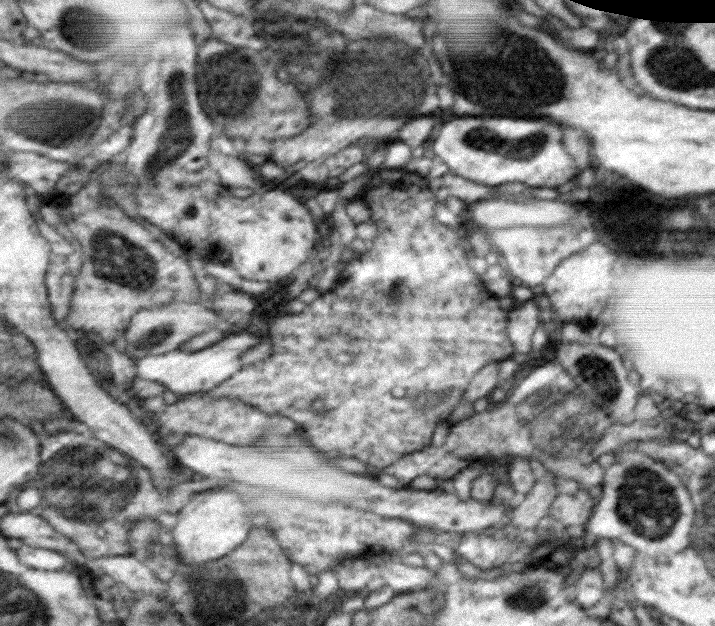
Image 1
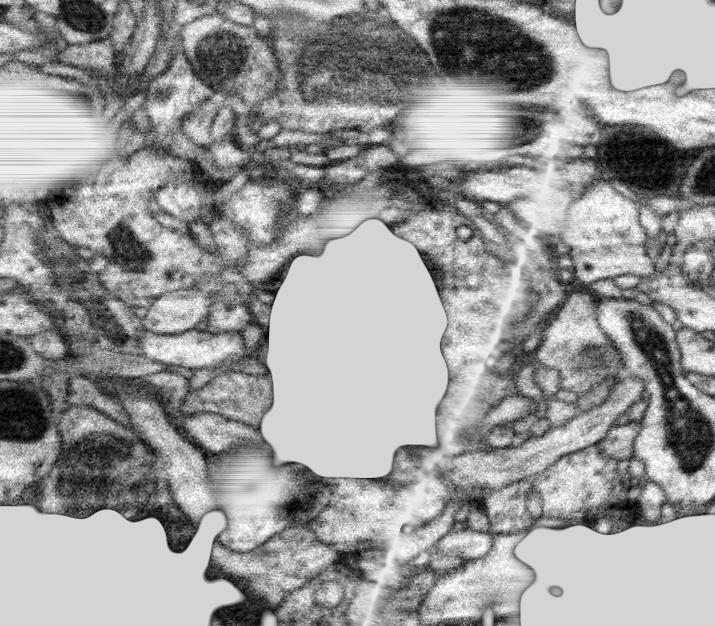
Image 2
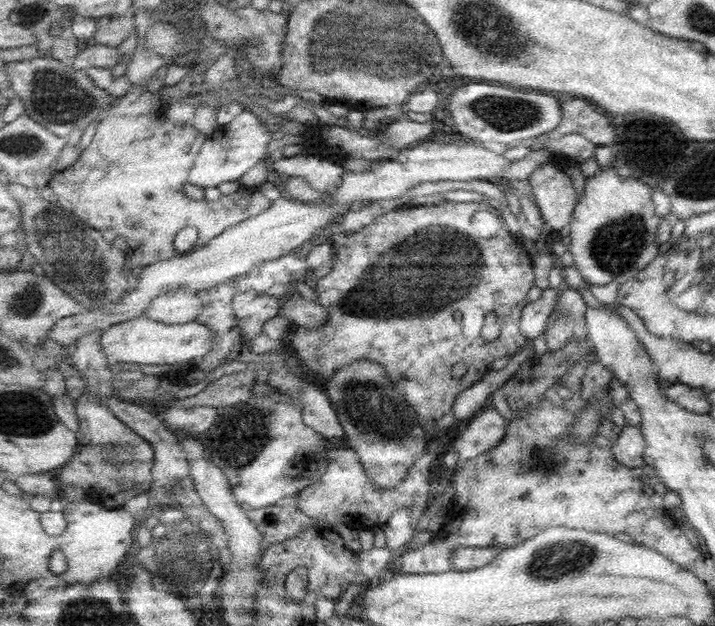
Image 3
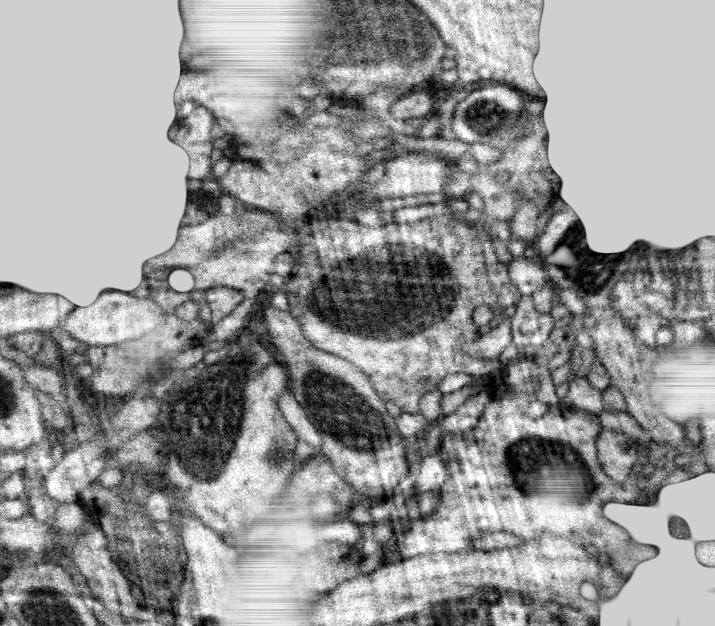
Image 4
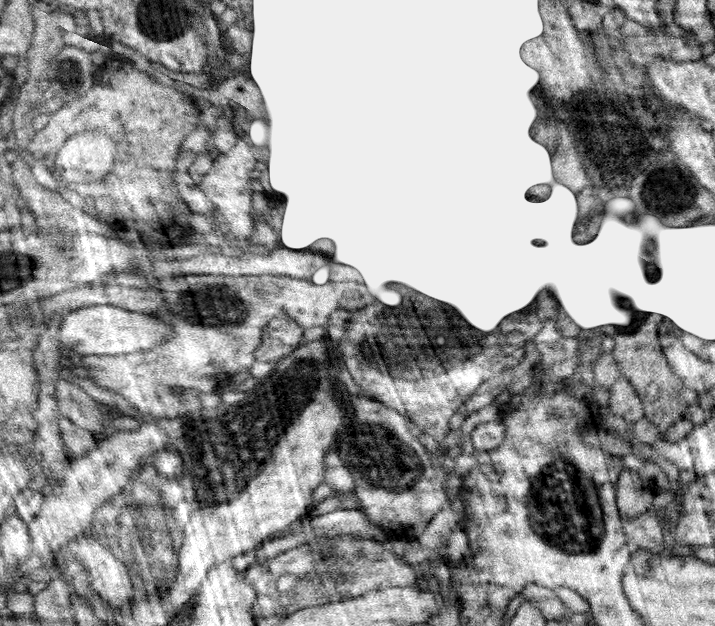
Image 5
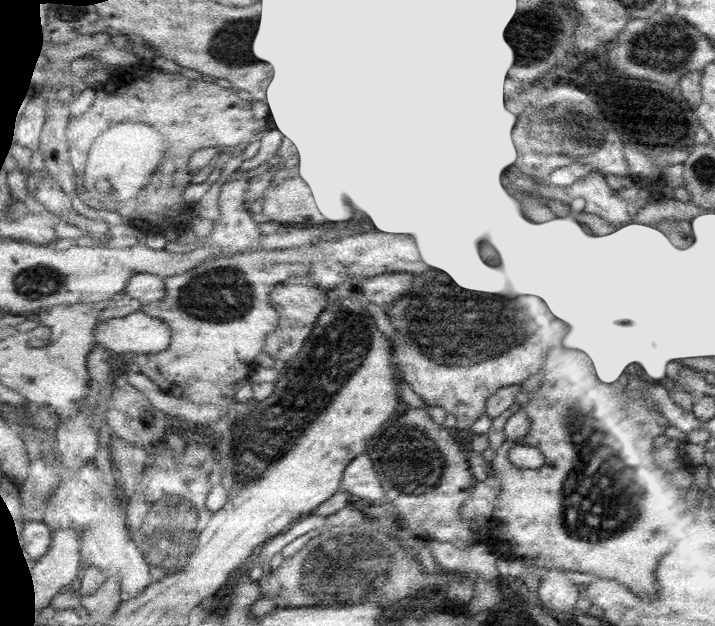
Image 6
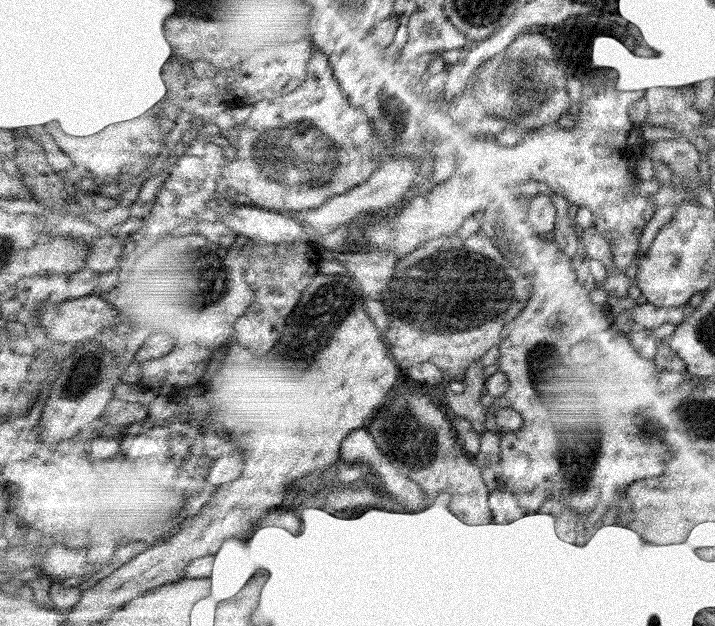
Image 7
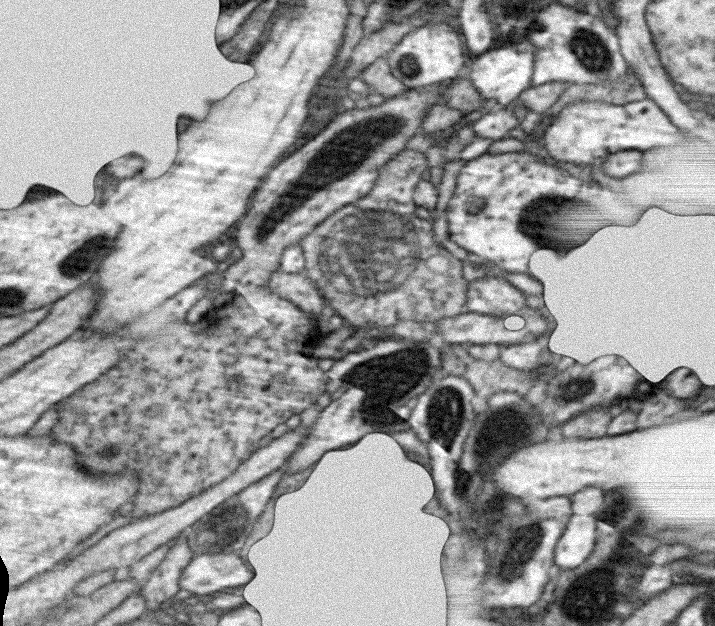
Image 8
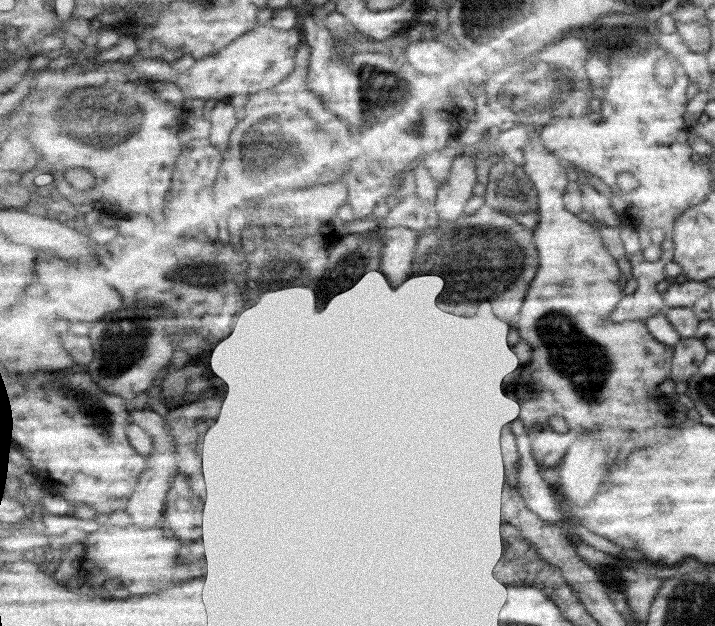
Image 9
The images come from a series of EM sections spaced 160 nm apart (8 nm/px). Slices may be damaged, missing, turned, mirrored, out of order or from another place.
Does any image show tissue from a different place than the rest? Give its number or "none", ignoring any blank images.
8

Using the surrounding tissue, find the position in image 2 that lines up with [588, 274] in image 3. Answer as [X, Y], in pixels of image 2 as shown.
[590, 274]

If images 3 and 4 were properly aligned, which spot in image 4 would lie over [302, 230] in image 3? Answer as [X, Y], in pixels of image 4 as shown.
[262, 236]

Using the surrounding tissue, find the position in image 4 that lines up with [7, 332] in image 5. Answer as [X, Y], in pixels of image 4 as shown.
[6, 329]

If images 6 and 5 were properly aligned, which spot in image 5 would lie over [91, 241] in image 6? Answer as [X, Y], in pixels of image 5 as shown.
[60, 223]

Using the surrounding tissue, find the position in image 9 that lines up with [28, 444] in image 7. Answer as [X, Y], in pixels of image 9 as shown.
[68, 430]

